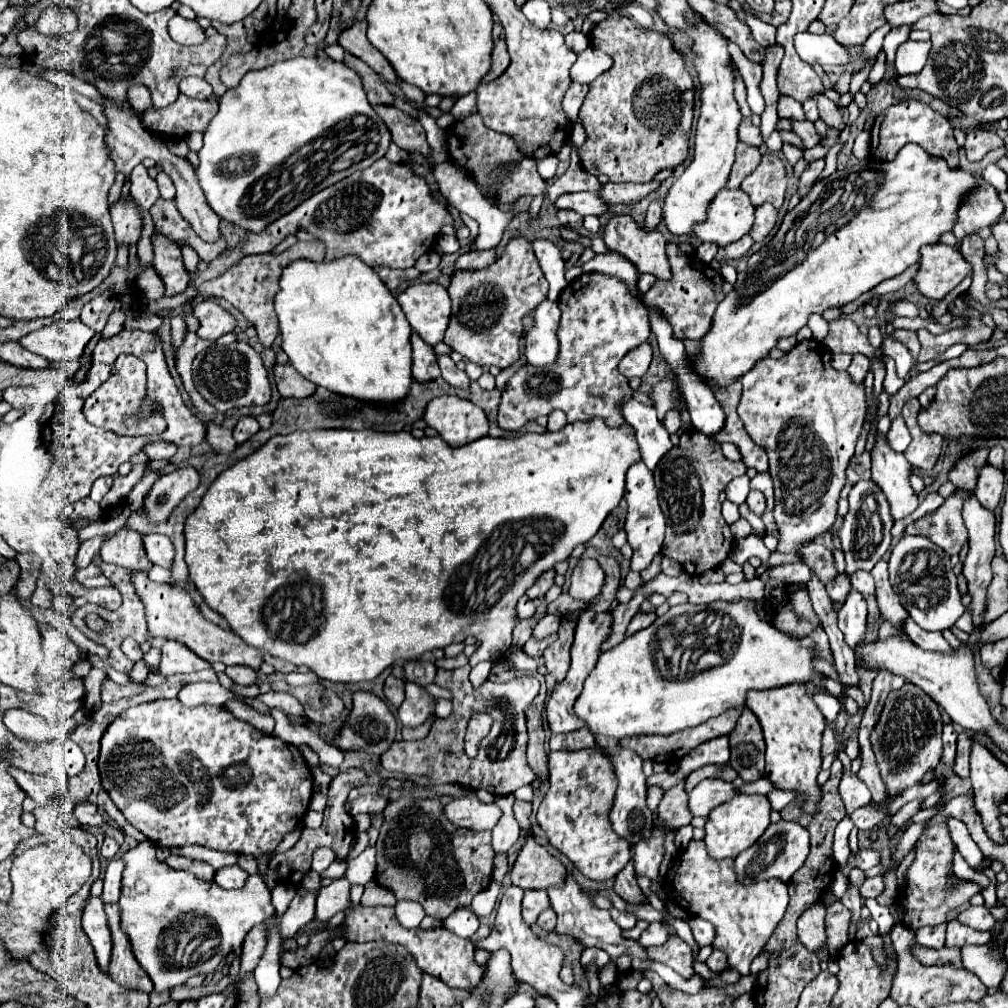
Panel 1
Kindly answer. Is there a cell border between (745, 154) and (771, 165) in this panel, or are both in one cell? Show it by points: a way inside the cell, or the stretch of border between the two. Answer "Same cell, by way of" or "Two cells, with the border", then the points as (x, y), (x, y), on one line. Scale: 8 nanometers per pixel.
Two cells, with the border (740, 188), (742, 181), (760, 164), (763, 152)

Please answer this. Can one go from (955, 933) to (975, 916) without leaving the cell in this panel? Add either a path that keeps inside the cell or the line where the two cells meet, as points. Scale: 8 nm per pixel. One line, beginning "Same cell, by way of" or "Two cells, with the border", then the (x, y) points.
Two cells, with the border (970, 906), (957, 914), (956, 921), (969, 925), (972, 929), (991, 931)

